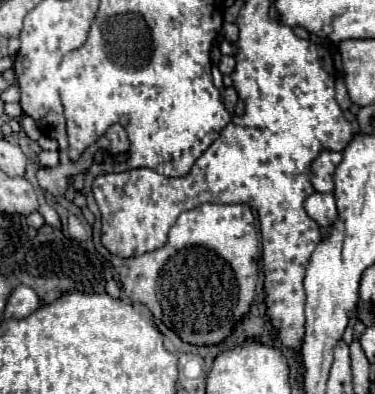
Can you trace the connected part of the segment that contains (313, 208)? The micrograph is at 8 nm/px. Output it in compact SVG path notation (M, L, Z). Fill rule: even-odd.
M314 192L304 200L306 214L316 220L320 226L330 226L336 220L336 200L332 194L320 194Z

